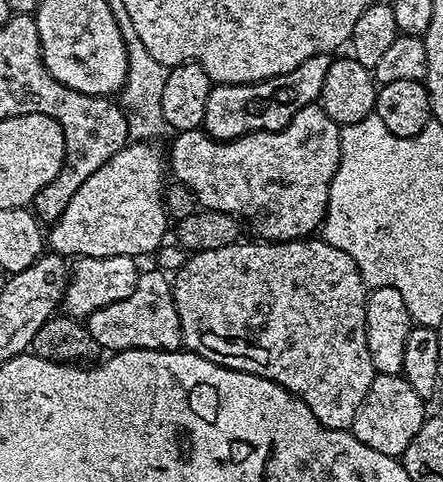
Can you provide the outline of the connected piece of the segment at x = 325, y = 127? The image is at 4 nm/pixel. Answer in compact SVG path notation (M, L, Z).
M306 105L293 115L293 119L276 133L246 133L232 141L215 141L202 128L176 132L175 142L169 149L169 173L185 186L204 209L229 213L232 217L251 217L251 225L260 233L264 242L297 241L307 239L320 228L327 215L329 191L333 175L341 159L341 126L329 115L322 105Z

